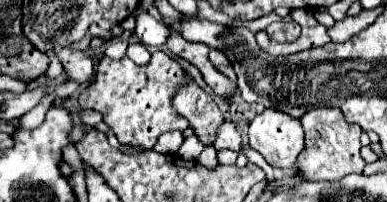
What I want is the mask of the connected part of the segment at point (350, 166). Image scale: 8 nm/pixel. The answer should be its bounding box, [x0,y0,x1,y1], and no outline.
[296,107,364,181]

